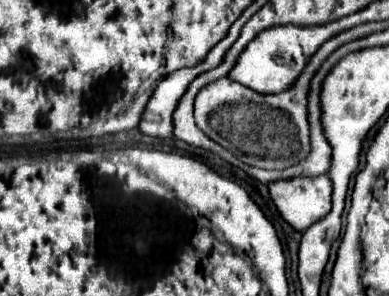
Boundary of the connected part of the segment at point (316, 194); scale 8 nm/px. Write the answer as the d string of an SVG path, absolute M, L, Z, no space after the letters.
M326 174L316 176L316 178L292 178L292 180L278 180L268 184L270 188L270 198L274 206L278 208L280 216L298 232L304 232L318 220L322 220L332 206L332 182Z

